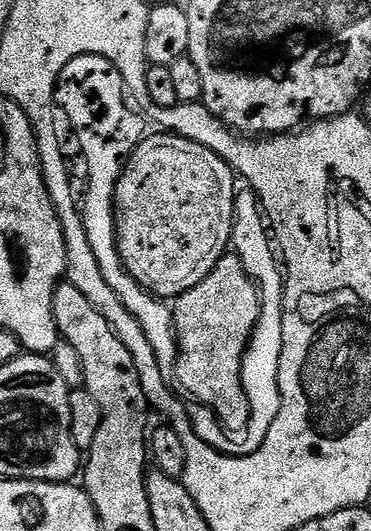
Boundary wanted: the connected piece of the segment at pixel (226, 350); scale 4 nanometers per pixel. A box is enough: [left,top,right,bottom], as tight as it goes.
[170,251,259,434]

